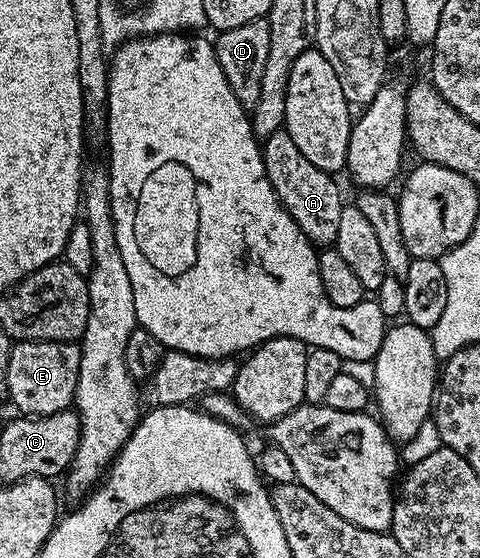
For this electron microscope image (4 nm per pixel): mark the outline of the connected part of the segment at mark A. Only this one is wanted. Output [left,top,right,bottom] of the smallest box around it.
[261,128,344,247]

